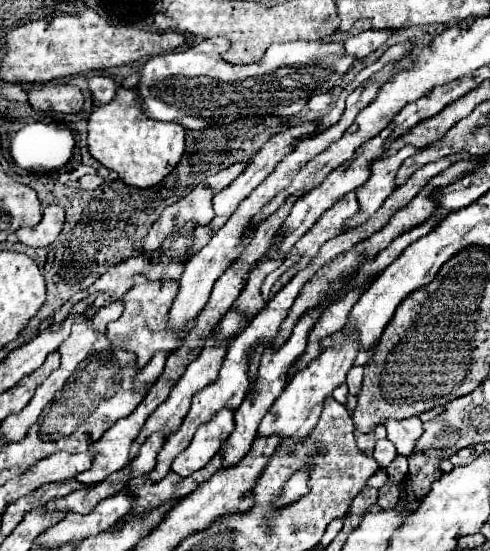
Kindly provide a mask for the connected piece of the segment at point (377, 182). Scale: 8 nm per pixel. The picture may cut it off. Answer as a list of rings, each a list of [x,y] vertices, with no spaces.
[[[404,148],[390,158],[374,160],[374,164],[370,166],[372,168],[370,180],[366,184],[362,184],[362,188],[356,190],[360,212],[358,212],[358,216],[352,216],[350,220],[346,220],[346,228],[364,224],[382,206],[382,202],[396,190],[394,178],[396,178],[396,172],[402,162],[404,162]]]

